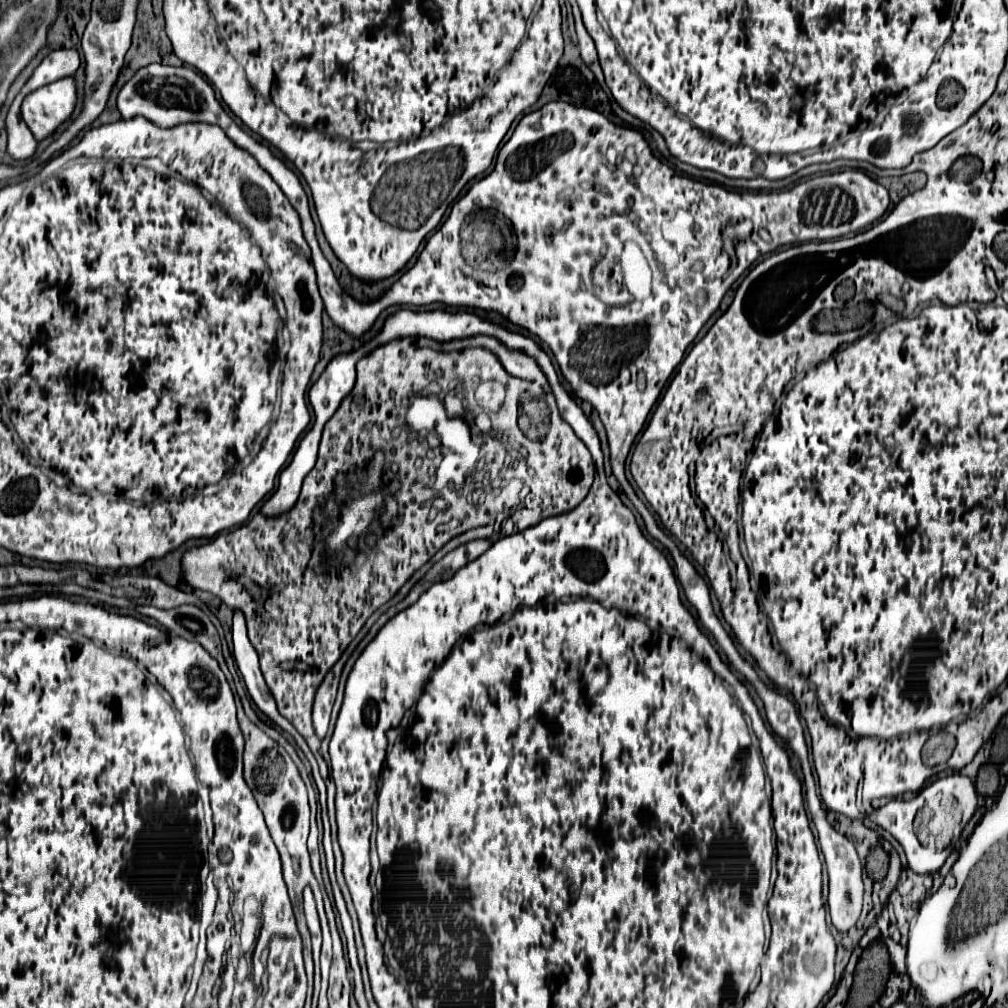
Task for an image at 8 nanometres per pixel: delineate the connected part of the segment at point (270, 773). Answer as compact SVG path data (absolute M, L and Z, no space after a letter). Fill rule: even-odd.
M241 707L237 711L237 719L245 737L245 753L243 753L245 779L249 789L253 791L255 801L259 803L259 809L265 815L267 829L281 853L281 861L283 853L297 853L299 859L307 859L305 843L309 835L309 803L305 783L299 777L299 771L291 761L289 753L273 739L269 739L255 723L251 723Z

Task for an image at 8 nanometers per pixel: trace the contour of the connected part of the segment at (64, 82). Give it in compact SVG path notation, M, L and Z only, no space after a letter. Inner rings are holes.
M67 77L29 93L21 105L21 117L37 139L45 139L71 115L73 105L75 83Z

